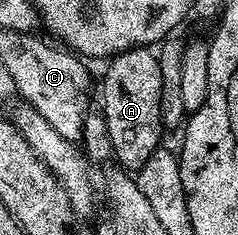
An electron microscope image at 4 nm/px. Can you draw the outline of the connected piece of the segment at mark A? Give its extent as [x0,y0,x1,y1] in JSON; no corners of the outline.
[101,46,163,173]

